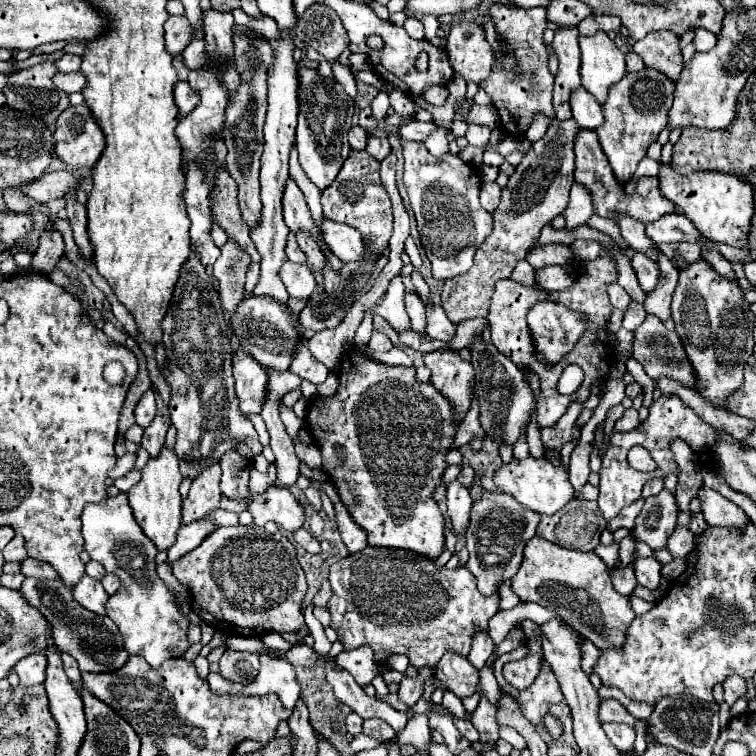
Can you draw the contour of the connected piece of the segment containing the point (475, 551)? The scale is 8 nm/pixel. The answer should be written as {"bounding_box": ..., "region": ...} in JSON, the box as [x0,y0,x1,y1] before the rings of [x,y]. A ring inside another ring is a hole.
{"bounding_box":[466,490,540,594],"region":[[[482,490],[482,500],[472,504],[470,524],[466,530],[466,548],[470,552],[466,568],[476,576],[480,594],[496,594],[498,588],[518,572],[518,566],[522,562],[522,550],[526,542],[536,534],[538,524],[540,514],[524,508],[512,496]]]}

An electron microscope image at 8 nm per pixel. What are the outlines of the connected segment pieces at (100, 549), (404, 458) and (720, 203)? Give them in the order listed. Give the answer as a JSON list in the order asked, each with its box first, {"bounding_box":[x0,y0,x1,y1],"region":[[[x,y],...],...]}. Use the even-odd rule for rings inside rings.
[{"bounding_box":[82,492,202,670],"region":[[[120,492],[106,504],[88,504],[82,512],[82,534],[90,558],[120,578],[120,590],[106,602],[106,616],[118,626],[124,638],[124,650],[130,656],[142,656],[156,670],[164,660],[182,656],[190,646],[188,628],[202,620],[196,614],[182,614],[178,596],[158,576],[154,564],[158,550],[138,528],[126,492]]]},{"bounding_box":[306,346,458,558],"region":[[[350,346],[344,356],[340,358],[340,370],[338,370],[338,390],[336,394],[328,396],[328,398],[322,398],[322,396],[316,396],[314,400],[310,400],[308,404],[308,412],[306,412],[306,430],[310,432],[310,436],[314,438],[314,444],[318,446],[318,450],[322,452],[322,468],[324,472],[332,478],[336,490],[338,490],[338,496],[342,500],[342,504],[346,506],[346,510],[350,512],[352,520],[364,528],[368,532],[368,544],[370,546],[388,546],[388,548],[404,548],[404,550],[412,550],[412,552],[418,552],[418,554],[424,554],[424,556],[432,556],[432,558],[438,558],[444,550],[444,516],[434,500],[434,490],[436,486],[442,482],[442,474],[446,470],[446,454],[452,450],[452,444],[454,444],[454,434],[456,434],[456,426],[458,422],[454,420],[452,416],[452,404],[450,400],[440,392],[436,390],[430,382],[418,382],[414,378],[414,368],[402,368],[402,366],[386,366],[386,364],[380,364],[380,362],[374,362],[372,358],[368,358],[358,346]],[[332,446],[344,446],[344,452],[346,452],[346,458],[344,462],[338,462],[338,458],[334,458],[334,452],[332,452]]]},{"bounding_box":[658,162,754,248],"region":[[[658,162],[658,182],[660,192],[668,200],[672,200],[676,206],[682,208],[682,212],[700,228],[700,232],[714,240],[724,242],[736,248],[746,248],[746,236],[750,218],[754,214],[754,202],[752,202],[752,186],[748,186],[742,178],[726,172],[690,172],[690,174],[678,174],[672,162],[664,164]]]}]

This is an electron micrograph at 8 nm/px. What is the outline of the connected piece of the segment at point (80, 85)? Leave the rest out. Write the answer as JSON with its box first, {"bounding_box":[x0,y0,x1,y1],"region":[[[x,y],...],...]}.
{"bounding_box":[54,72,86,94],"region":[[[74,72],[74,74],[56,74],[54,76],[54,84],[64,90],[66,94],[72,92],[82,92],[86,88],[86,76],[82,76],[82,72]]]}

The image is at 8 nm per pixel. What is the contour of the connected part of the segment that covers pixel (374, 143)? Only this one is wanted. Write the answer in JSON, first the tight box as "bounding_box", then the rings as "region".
{"bounding_box":[366,136,390,160],"region":[[[370,136],[368,144],[366,144],[366,152],[370,156],[374,156],[376,160],[384,160],[390,154],[390,144],[386,138],[378,138],[378,136]]]}

